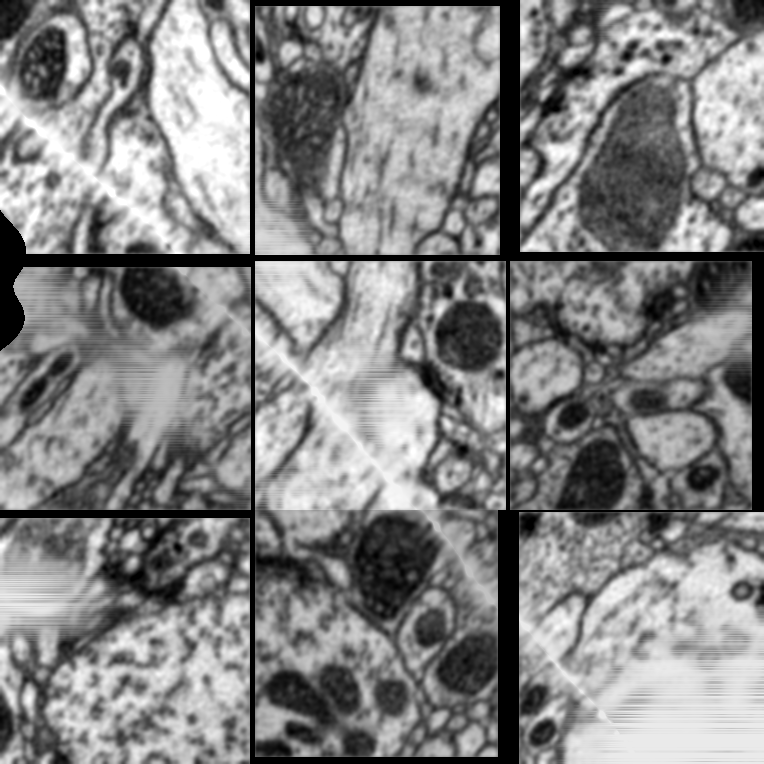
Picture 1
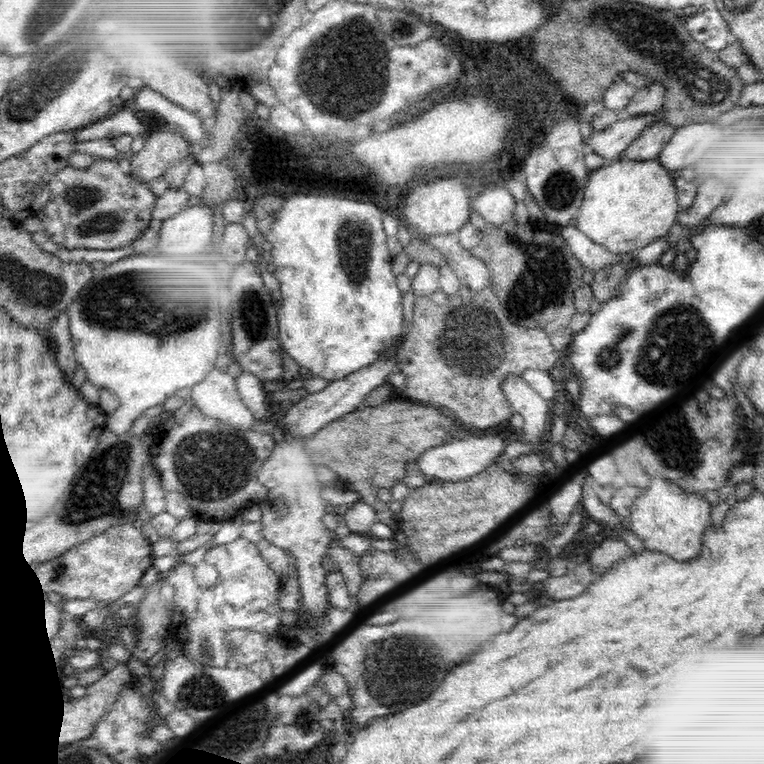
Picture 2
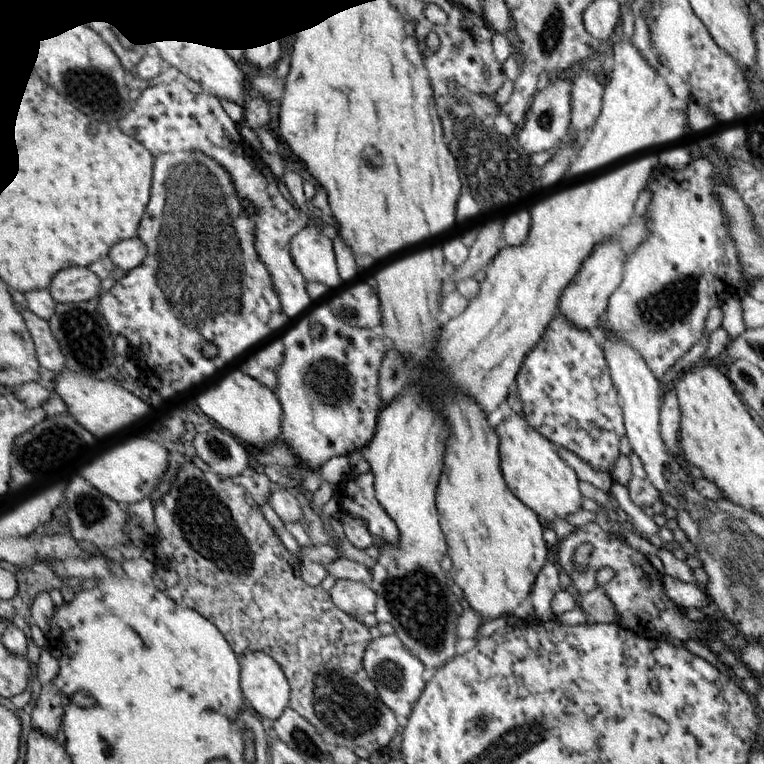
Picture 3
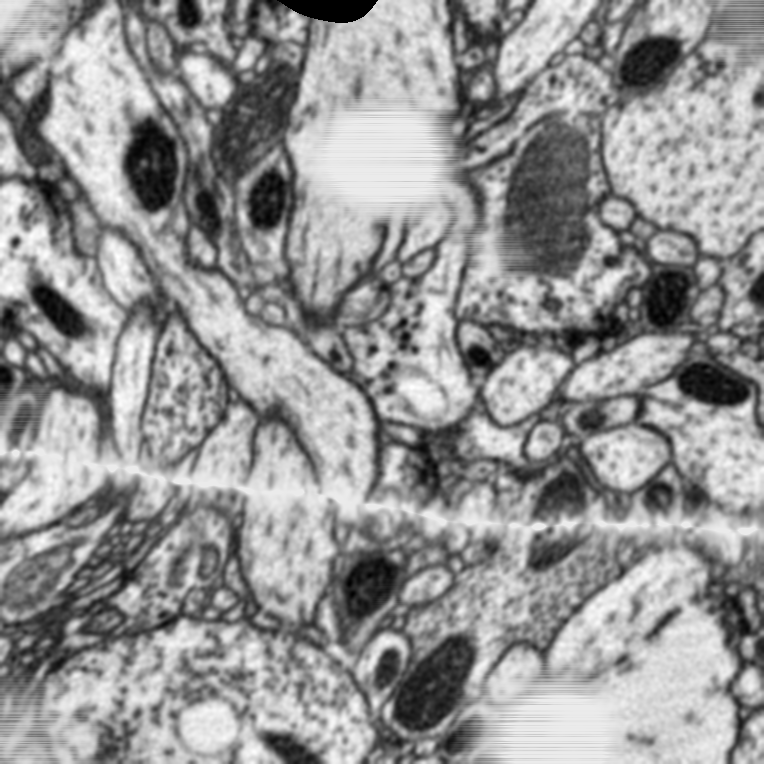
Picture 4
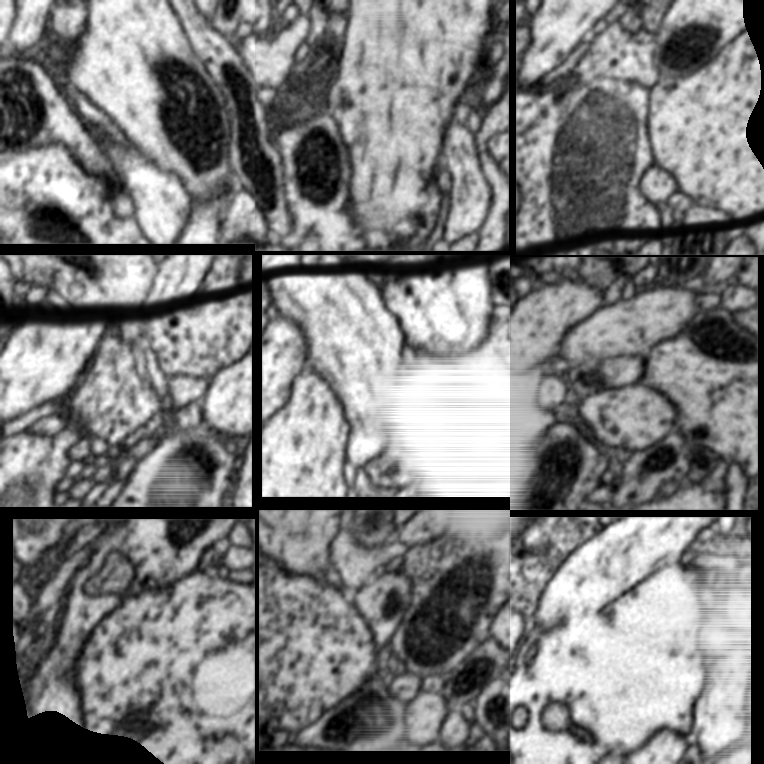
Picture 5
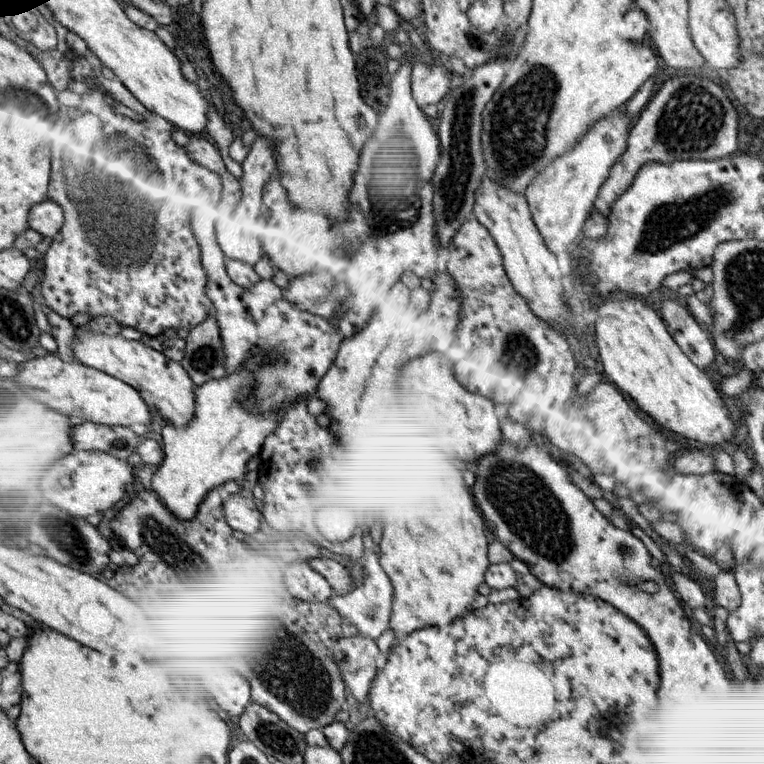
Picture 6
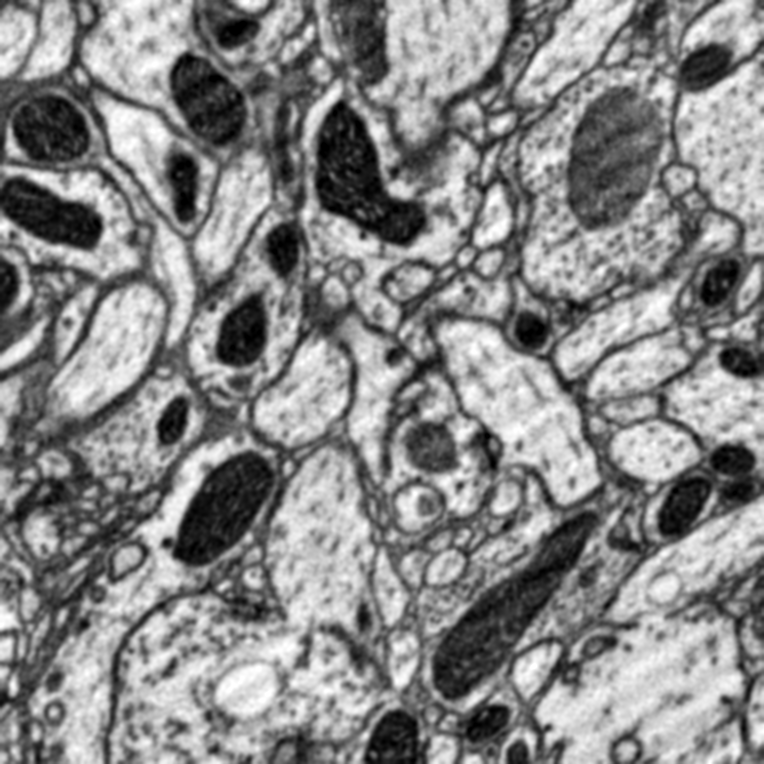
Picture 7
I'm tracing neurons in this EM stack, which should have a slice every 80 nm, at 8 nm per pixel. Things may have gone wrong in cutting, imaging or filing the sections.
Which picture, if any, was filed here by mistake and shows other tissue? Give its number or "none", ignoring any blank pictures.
2

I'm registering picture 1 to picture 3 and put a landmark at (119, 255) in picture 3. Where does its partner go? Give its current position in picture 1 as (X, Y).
(712, 184)

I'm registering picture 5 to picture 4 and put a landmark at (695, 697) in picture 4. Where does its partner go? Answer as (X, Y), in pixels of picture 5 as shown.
(662, 650)

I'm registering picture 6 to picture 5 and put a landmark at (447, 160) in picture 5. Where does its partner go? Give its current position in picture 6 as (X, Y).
(263, 192)

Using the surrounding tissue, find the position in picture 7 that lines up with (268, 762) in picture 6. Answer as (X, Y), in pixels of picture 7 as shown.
(501, 741)

